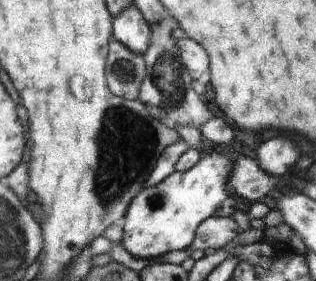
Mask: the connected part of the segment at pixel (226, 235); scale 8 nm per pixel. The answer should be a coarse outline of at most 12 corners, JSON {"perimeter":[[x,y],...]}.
{"perimeter":[[212,216],[192,247],[224,248],[237,235],[233,218]]}

